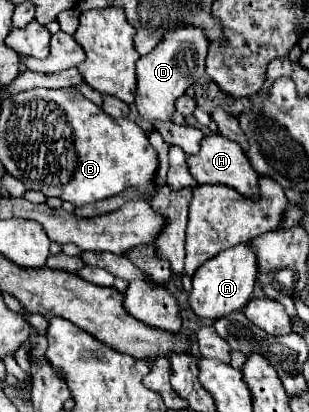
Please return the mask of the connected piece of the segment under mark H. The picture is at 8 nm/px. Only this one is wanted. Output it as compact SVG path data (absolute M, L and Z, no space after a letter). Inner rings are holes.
M207 135L201 145L201 151L197 155L189 155L187 161L189 171L197 179L197 183L221 183L233 187L235 191L249 199L259 197L259 173L249 165L245 151L235 141L229 141L221 135Z

